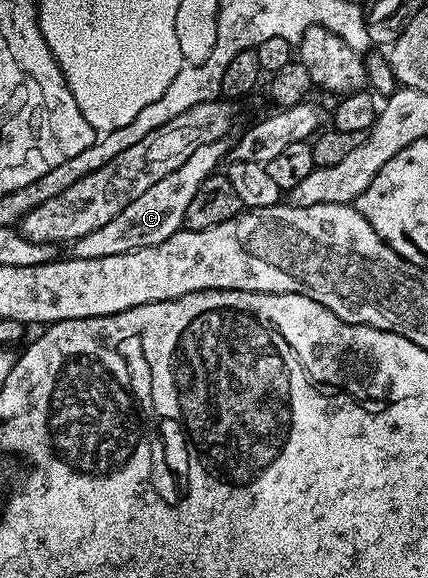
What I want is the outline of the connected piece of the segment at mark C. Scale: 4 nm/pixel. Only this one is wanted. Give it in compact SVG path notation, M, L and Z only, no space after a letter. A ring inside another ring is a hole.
M227 139L215 140L206 146L198 146L198 150L194 150L194 154L190 154L190 158L186 158L186 162L178 166L178 170L154 182L150 190L143 192L139 198L134 198L134 202L130 202L130 206L126 206L122 214L110 218L106 226L98 226L98 230L90 230L90 234L71 241L71 255L75 259L110 258L110 254L137 252L166 242L166 238L170 238L184 228L186 210L194 199L194 194L198 194L198 186L202 186L202 182L206 182L206 178L219 169L216 167L220 163L221 165L225 163L229 152L230 144Z

